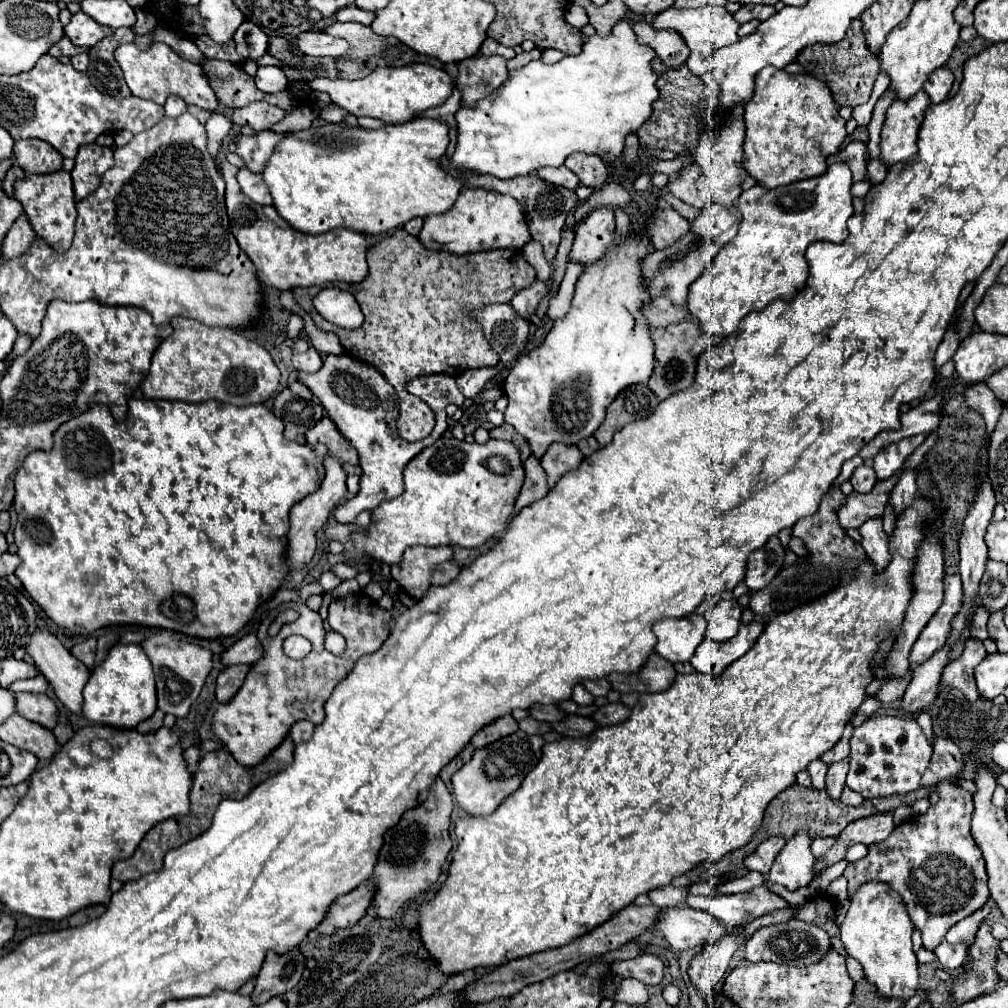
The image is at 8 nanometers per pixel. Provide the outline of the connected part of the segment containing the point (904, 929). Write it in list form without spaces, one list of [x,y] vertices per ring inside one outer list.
[[[871,881],[851,897],[851,907],[839,931],[849,957],[863,965],[865,979],[877,987],[881,997],[909,1001],[919,993],[919,963],[911,949],[913,923],[899,895],[889,891],[885,883]]]

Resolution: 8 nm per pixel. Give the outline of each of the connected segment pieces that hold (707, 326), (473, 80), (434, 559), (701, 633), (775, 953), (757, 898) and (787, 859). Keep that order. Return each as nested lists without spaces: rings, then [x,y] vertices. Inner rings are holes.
[[[845,163],[831,165],[825,175],[811,177],[805,181],[795,181],[783,187],[775,189],[763,189],[753,185],[751,189],[743,191],[737,209],[741,213],[739,231],[733,241],[729,241],[721,251],[715,255],[715,259],[707,265],[703,275],[691,285],[687,309],[693,317],[699,319],[699,325],[703,331],[727,337],[737,331],[741,319],[749,315],[751,311],[763,311],[771,301],[775,299],[791,299],[807,279],[807,261],[805,261],[805,249],[815,241],[829,241],[829,243],[843,243],[849,235],[847,231],[847,219],[853,215],[851,205],[851,175],[849,167]]]
[[[475,55],[459,63],[455,85],[463,91],[461,103],[473,103],[507,81],[507,59],[499,55]]]
[[[411,547],[405,551],[403,563],[391,567],[391,577],[409,597],[419,601],[431,587],[433,571],[445,561],[451,561],[451,547]]]
[[[697,613],[683,619],[663,619],[653,627],[653,633],[657,635],[655,651],[671,663],[689,661],[705,639],[705,627],[705,617]]]
[[[799,919],[781,923],[781,925],[769,925],[769,927],[761,927],[757,929],[747,945],[745,945],[745,957],[753,963],[757,961],[775,961],[775,963],[787,963],[787,965],[813,965],[817,961],[823,959],[823,955],[827,955],[831,949],[831,937],[825,929],[813,925],[813,923],[805,923]]]
[[[759,885],[745,893],[735,893],[735,895],[713,895],[713,897],[689,895],[685,903],[693,909],[709,911],[725,927],[753,921],[769,911],[789,907],[789,903],[783,897],[775,895],[765,885]]]
[[[795,835],[775,857],[767,881],[777,883],[789,891],[805,887],[815,875],[815,857],[811,855],[811,839],[807,835]]]

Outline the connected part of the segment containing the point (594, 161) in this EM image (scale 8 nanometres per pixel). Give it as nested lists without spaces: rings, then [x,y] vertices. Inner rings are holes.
[[[573,153],[567,157],[565,165],[579,177],[581,185],[597,189],[607,181],[607,165],[597,155]]]

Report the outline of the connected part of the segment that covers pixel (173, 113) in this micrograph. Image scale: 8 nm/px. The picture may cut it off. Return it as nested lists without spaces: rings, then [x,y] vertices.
[[[171,95],[171,97],[167,99],[167,103],[165,103],[165,113],[167,113],[167,117],[179,117],[179,115],[183,115],[185,111],[187,111],[187,105],[185,105],[183,99],[179,99],[179,97],[175,97],[175,95]]]

